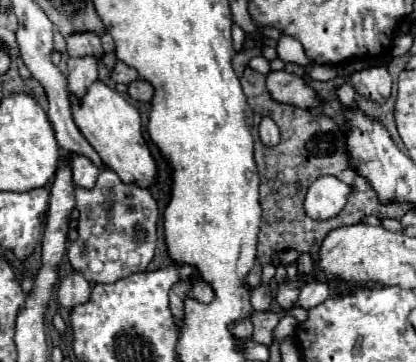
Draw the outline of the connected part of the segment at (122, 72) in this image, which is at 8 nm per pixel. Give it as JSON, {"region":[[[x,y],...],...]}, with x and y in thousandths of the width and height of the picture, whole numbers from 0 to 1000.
{"region":[[[281,169],[276,174],[276,185],[267,191],[267,218],[272,218],[272,229],[300,229],[300,235],[310,235],[315,224],[325,224],[329,218],[329,196],[320,191],[320,185],[310,185],[310,180],[300,180],[300,174],[291,174],[291,169]]]}

